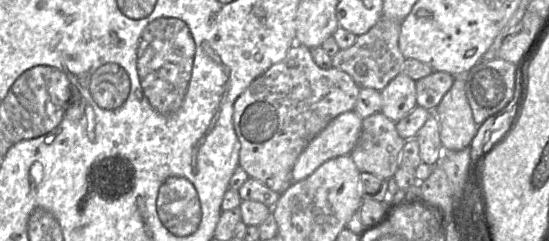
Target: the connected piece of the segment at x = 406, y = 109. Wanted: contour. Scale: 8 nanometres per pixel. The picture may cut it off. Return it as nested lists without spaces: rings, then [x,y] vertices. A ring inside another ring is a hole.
[[[398,74],[381,91],[381,112],[394,122],[404,118],[417,106],[416,81]]]

